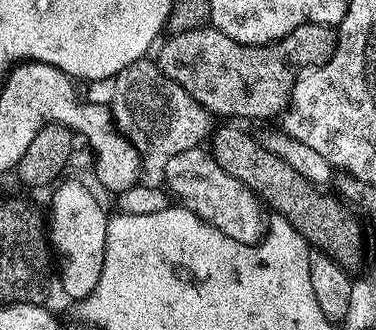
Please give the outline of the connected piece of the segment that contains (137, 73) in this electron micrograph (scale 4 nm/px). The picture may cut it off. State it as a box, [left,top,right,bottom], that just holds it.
[108,57,210,156]

